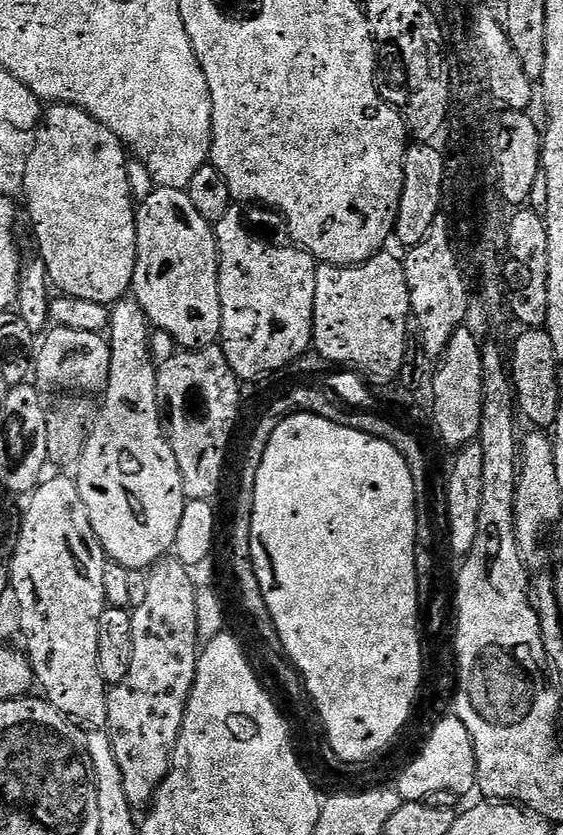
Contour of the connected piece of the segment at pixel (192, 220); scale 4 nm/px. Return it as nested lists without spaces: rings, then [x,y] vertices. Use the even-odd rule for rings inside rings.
[[[153,187],[136,209],[136,265],[130,289],[131,295],[142,306],[149,321],[168,336],[177,340],[184,350],[195,350],[215,345],[220,339],[222,306],[220,305],[220,255],[216,253],[216,234],[213,225],[190,202],[187,191],[178,188]]]

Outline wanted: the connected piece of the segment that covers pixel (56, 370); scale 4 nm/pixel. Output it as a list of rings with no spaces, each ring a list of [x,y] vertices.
[[[56,326],[43,340],[44,345],[39,345],[34,356],[34,376],[42,383],[49,384],[52,388],[60,388],[56,390],[63,390],[68,394],[100,394],[108,387],[110,346],[101,333]]]

